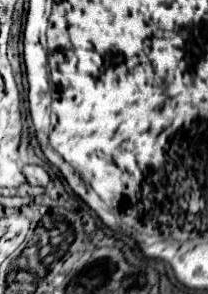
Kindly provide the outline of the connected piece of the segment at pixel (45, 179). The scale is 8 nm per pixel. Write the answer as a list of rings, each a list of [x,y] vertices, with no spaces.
[[[24,166],[24,174],[32,186],[46,186],[50,182],[50,174],[42,166]]]

